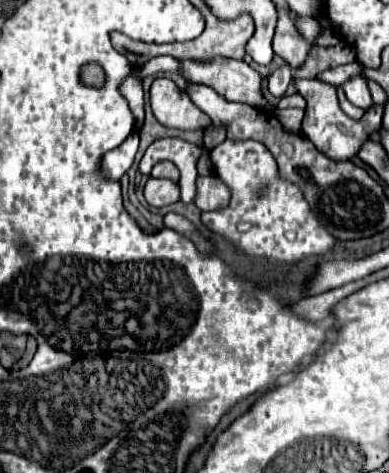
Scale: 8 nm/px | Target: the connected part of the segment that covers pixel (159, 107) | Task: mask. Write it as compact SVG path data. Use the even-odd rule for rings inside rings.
M156 79L150 87L150 107L154 117L172 129L182 131L198 131L212 125L210 117L206 117L198 107L192 105L188 95L180 91L170 79Z

